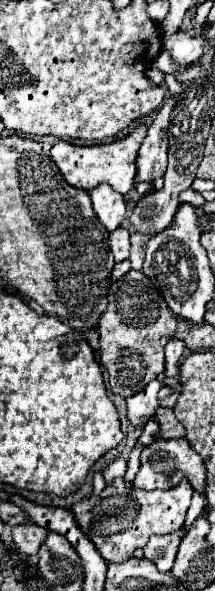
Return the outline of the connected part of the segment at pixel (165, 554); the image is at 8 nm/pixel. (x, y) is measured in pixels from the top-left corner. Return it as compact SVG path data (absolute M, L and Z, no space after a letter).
M168 533L168 535L152 535L152 539L144 547L144 557L152 561L158 571L170 571L178 545L180 545L178 533Z

